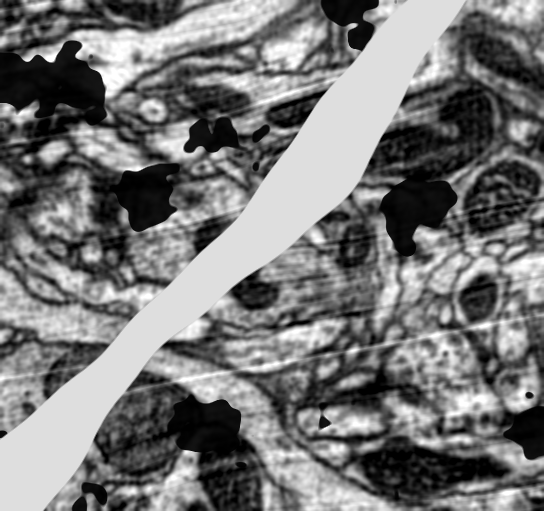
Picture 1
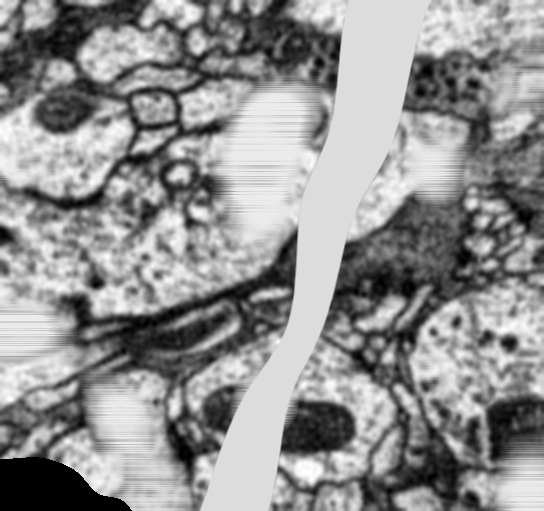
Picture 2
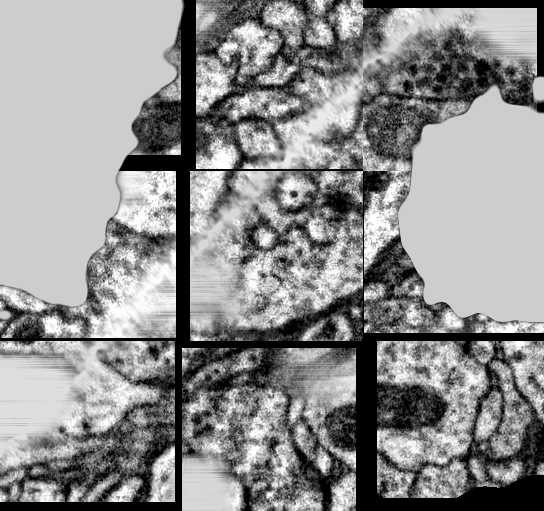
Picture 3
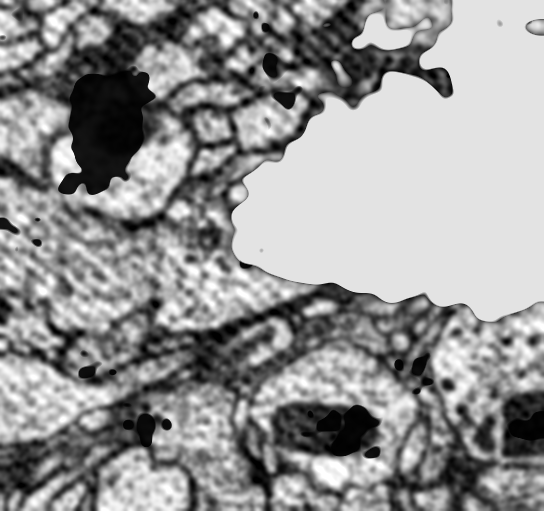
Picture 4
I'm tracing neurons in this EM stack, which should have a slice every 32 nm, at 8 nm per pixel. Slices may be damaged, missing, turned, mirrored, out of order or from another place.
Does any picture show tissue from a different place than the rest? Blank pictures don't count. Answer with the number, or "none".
1

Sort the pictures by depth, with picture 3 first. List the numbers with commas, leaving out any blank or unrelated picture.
3, 4, 2

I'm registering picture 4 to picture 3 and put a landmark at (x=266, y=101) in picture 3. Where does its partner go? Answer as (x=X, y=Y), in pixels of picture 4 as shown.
(x=227, y=89)

